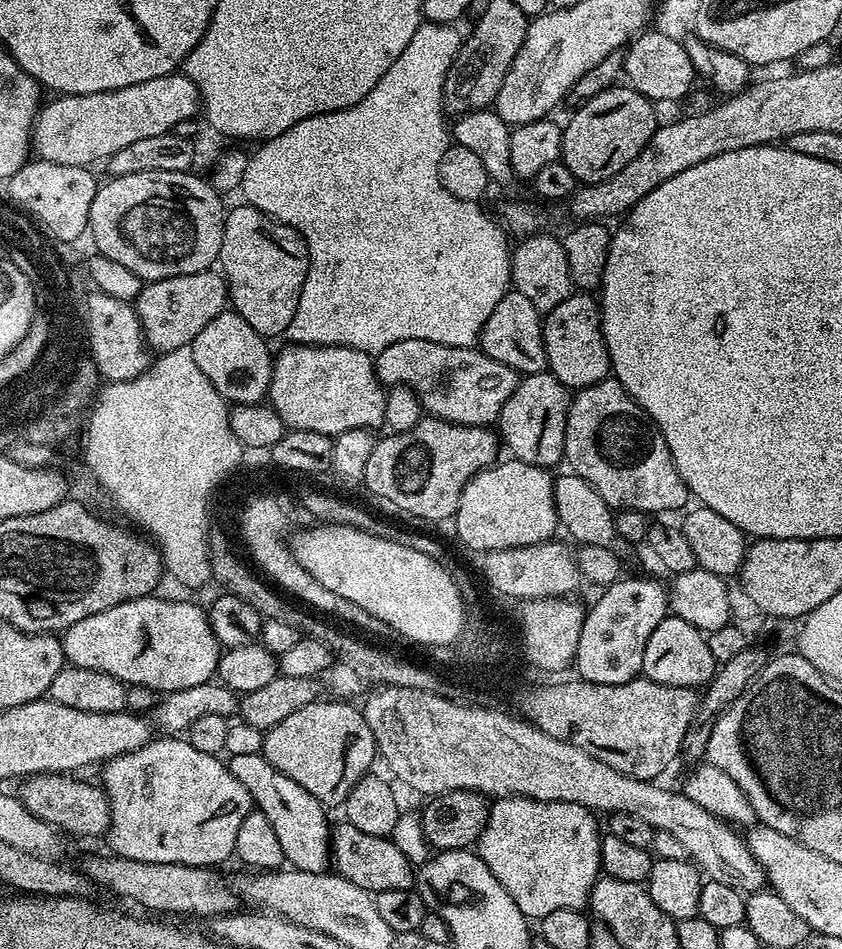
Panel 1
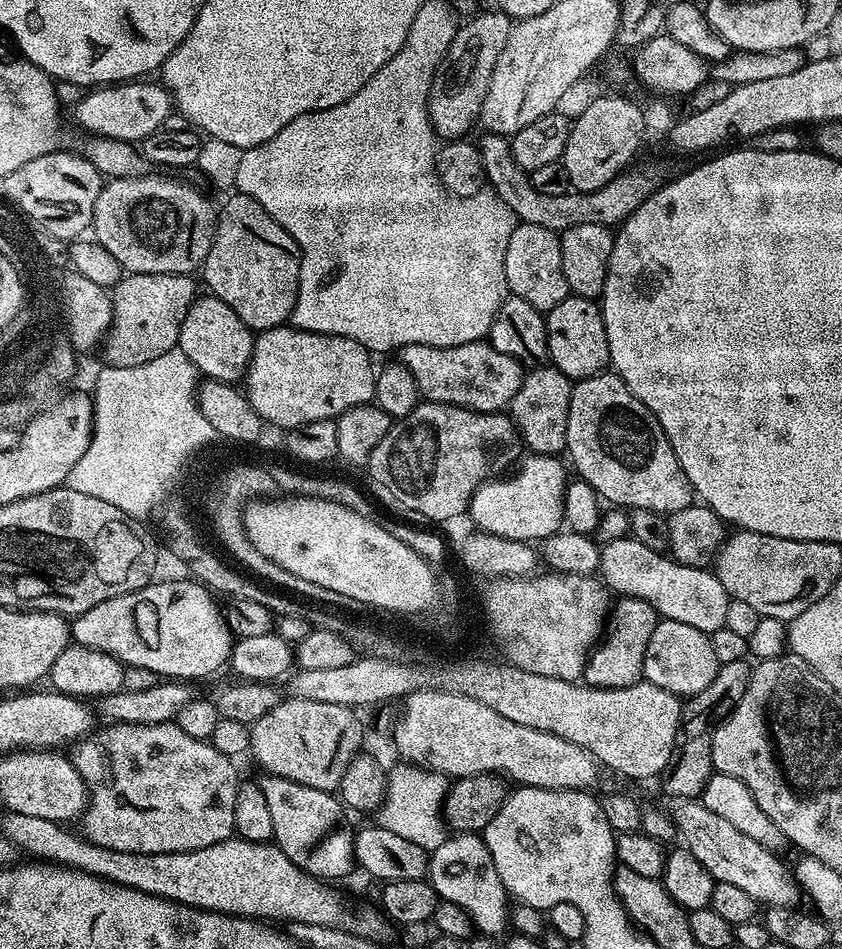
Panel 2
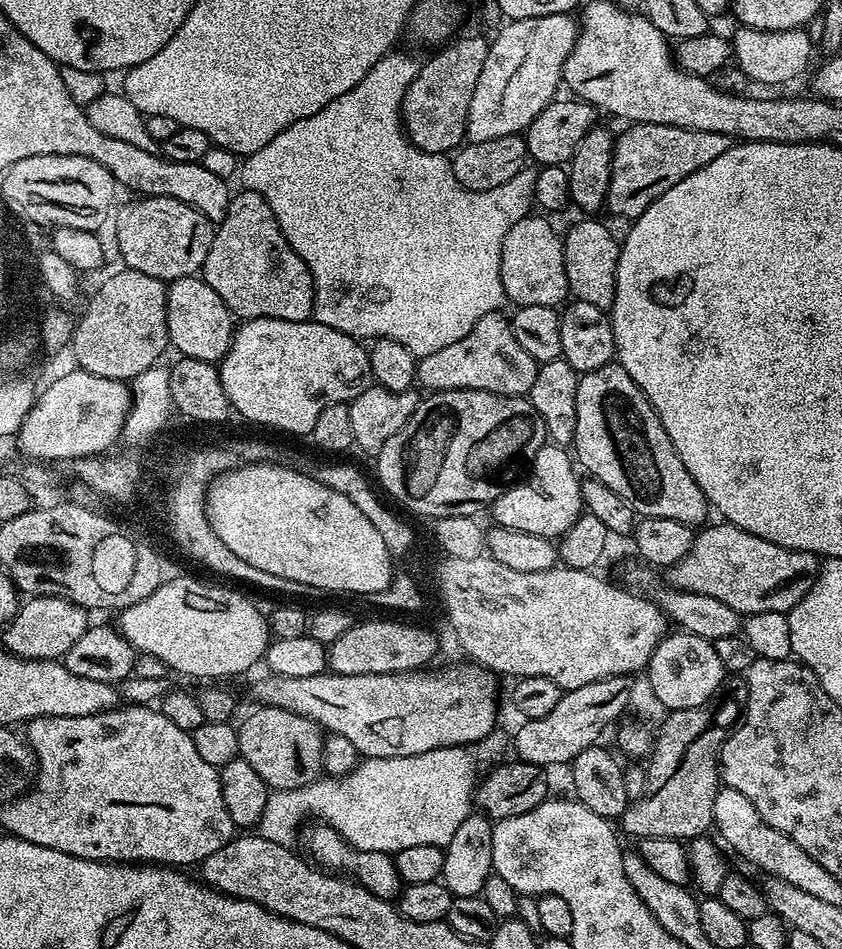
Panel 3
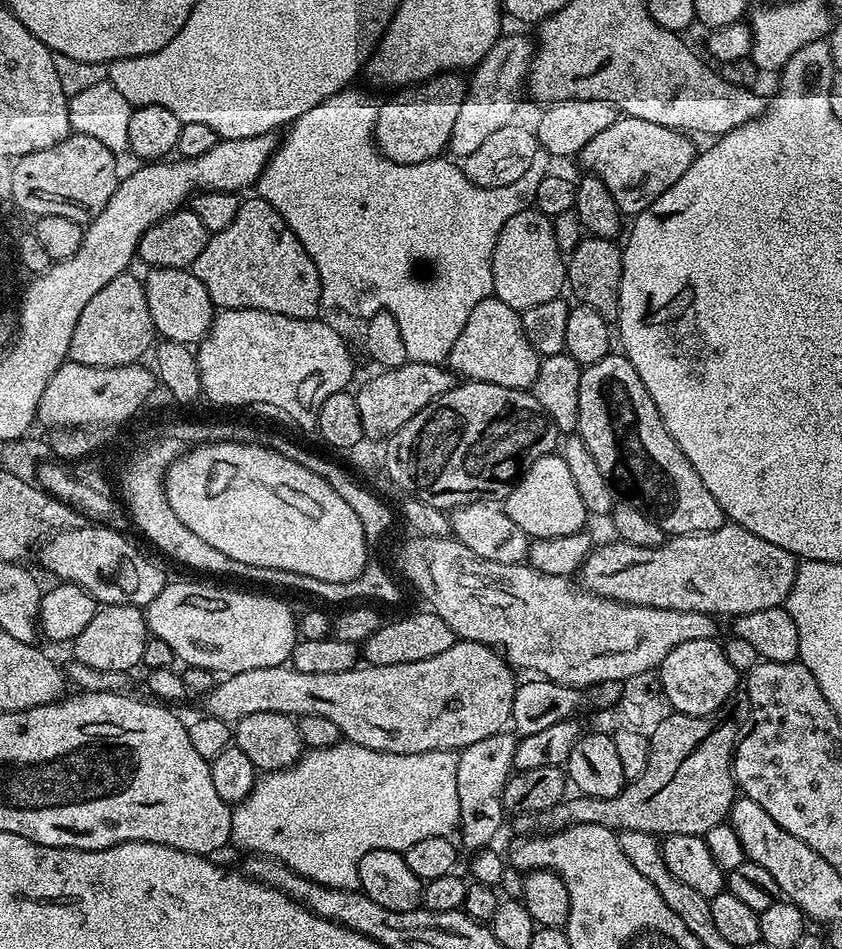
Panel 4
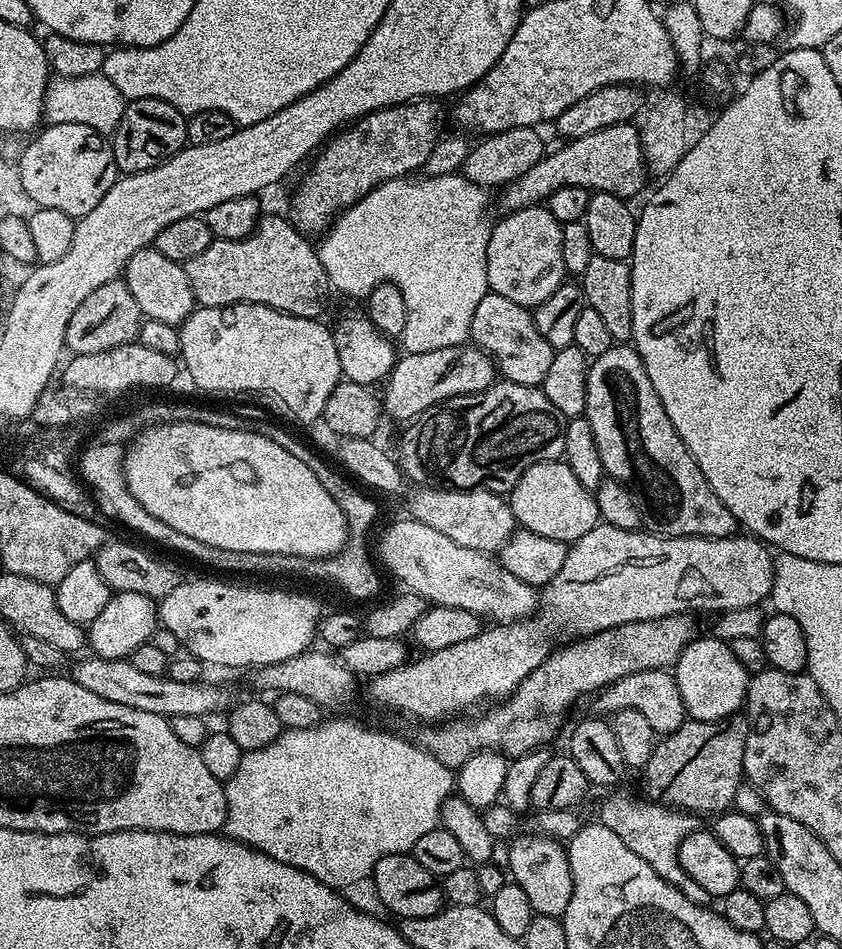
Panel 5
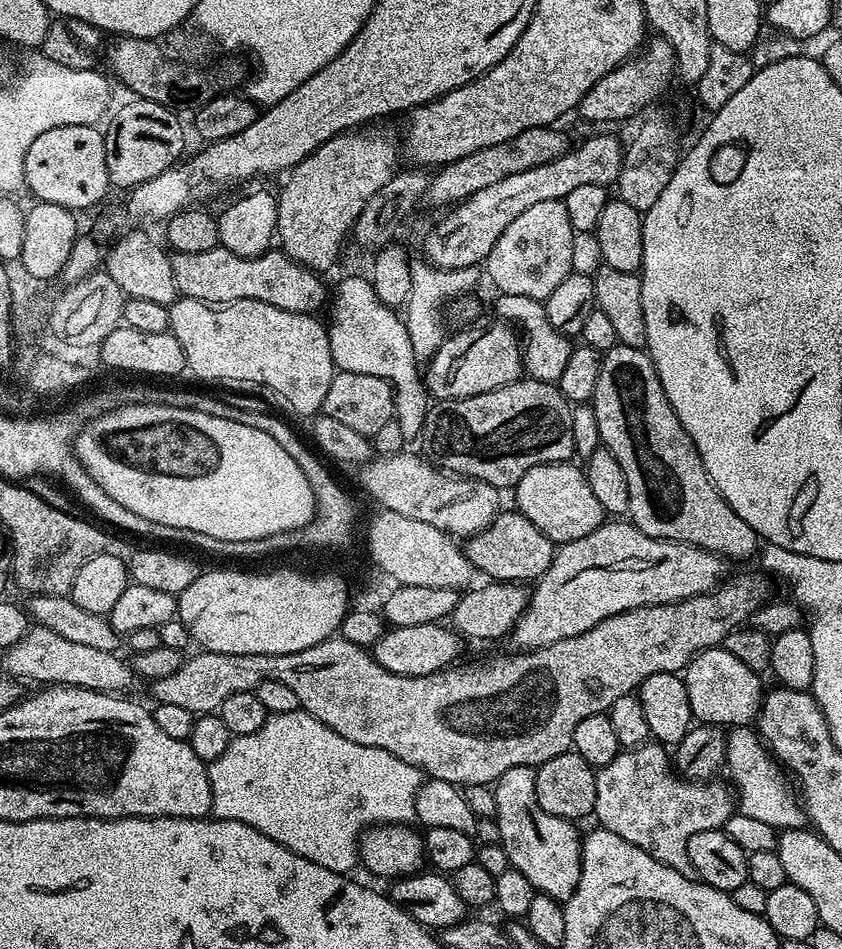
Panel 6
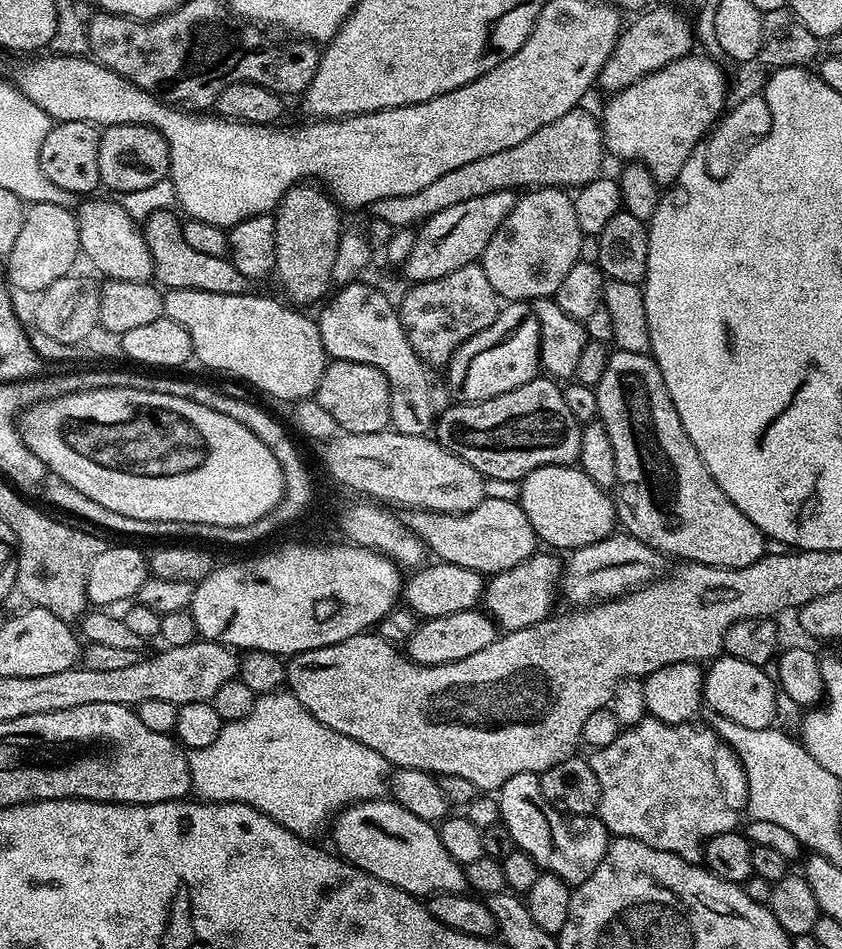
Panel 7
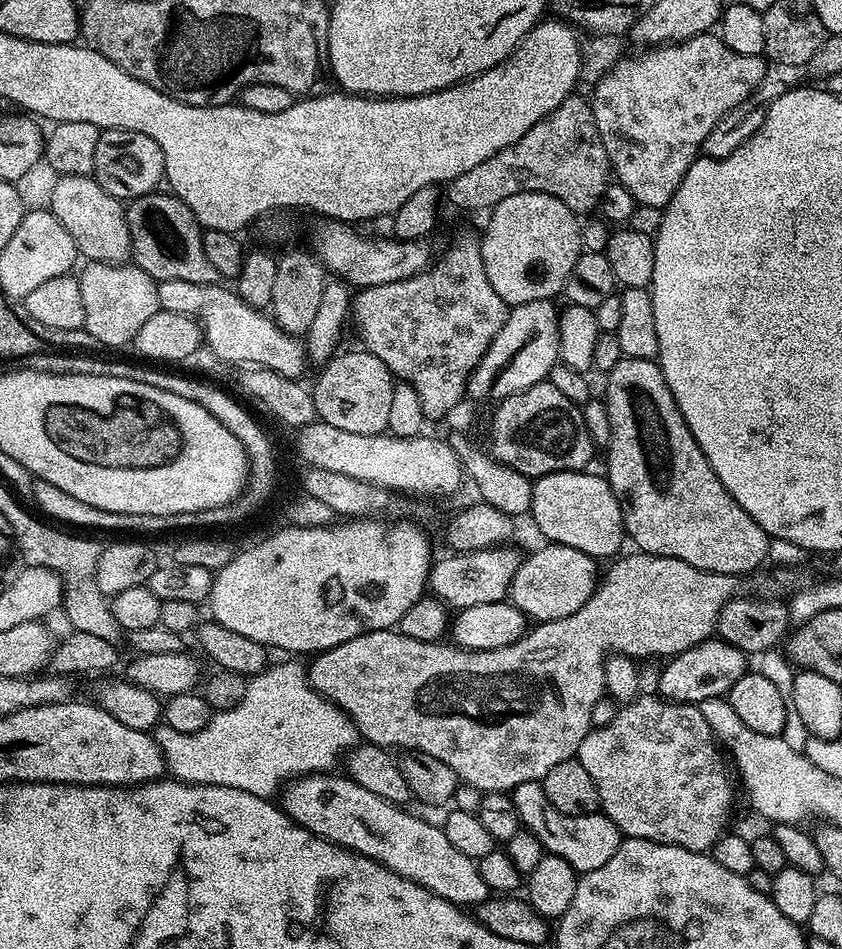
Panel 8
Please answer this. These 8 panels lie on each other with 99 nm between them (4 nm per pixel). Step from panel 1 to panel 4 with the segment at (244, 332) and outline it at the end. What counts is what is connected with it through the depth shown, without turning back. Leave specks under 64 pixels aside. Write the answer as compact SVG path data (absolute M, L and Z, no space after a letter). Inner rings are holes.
M153 268L143 277L146 306L150 306L150 318L156 332L165 340L182 342L189 346L199 345L210 330L214 305L206 286L186 268Z

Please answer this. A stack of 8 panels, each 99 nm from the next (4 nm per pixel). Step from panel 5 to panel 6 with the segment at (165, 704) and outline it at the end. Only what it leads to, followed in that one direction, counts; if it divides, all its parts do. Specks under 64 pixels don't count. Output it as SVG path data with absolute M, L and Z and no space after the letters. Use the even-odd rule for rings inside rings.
M39 626L29 627L14 646L3 649L4 668L9 677L17 681L37 680L40 686L67 686L70 688L89 688L95 692L109 694L127 693L134 673L132 665L116 652L93 650L90 646L82 646L79 642L69 642L62 634L54 634L54 630Z

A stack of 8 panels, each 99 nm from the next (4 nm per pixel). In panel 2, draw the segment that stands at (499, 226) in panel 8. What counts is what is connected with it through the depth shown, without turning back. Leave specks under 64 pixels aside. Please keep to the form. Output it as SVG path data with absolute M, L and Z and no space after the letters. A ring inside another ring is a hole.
M517 223L506 245L506 282L511 295L530 302L539 312L548 313L570 295L566 274L562 274L562 250L557 233L546 230L546 226Z

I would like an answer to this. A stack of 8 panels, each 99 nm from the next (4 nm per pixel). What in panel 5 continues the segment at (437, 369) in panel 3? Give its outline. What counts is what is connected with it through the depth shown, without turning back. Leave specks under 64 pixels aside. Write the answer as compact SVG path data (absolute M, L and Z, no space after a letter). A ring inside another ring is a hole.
M489 290L482 302L478 302L478 310L474 310L470 340L491 358L504 380L531 388L543 385L554 349L538 334L535 315L518 306L518 302L510 302L510 298L502 298L502 294Z

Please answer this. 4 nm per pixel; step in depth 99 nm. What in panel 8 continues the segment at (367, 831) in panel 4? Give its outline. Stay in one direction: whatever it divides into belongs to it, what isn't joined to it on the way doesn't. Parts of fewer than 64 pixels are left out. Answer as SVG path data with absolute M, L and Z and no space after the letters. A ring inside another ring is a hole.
M292 658L285 660L288 660L285 664L273 663L251 677L246 694L242 694L242 702L230 710L216 712L202 730L194 734L178 734L178 730L170 730L170 726L161 723L155 729L154 739L164 755L165 769L184 784L234 786L246 790L246 794L265 798L275 797L282 786L297 776L324 774L335 769L332 767L336 764L336 755L355 748L361 739L360 731L343 710L312 689L303 663L295 664Z

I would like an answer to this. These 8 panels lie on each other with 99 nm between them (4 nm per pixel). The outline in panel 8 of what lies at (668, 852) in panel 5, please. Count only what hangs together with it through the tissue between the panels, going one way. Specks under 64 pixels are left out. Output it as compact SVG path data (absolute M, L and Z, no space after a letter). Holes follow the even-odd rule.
M640 694L636 699L617 707L614 718L609 724L588 731L586 738L582 738L582 746L578 746L575 759L579 760L582 766L586 766L586 774L594 778L594 786L598 786L598 798L604 815L611 818L614 826L618 826L618 830L625 837L634 840L653 840L659 844L673 844L695 852L708 852L725 831L724 823L727 822L728 811L732 808L732 780L728 777L730 764L720 744L717 743L709 722L706 722L702 710L697 705L674 704L656 694L653 696Z

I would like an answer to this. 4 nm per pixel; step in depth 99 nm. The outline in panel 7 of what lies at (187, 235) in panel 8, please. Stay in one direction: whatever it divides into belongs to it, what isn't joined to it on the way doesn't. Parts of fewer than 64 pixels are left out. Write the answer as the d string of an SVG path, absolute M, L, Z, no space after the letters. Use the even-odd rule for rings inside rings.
M160 208L142 220L142 231L146 238L146 246L150 246L155 279L165 289L206 290L210 294L238 294L245 291L244 275L233 266L231 259L210 258L199 250L194 250L186 242L184 225L181 217L177 216L172 212L167 212L164 208Z

